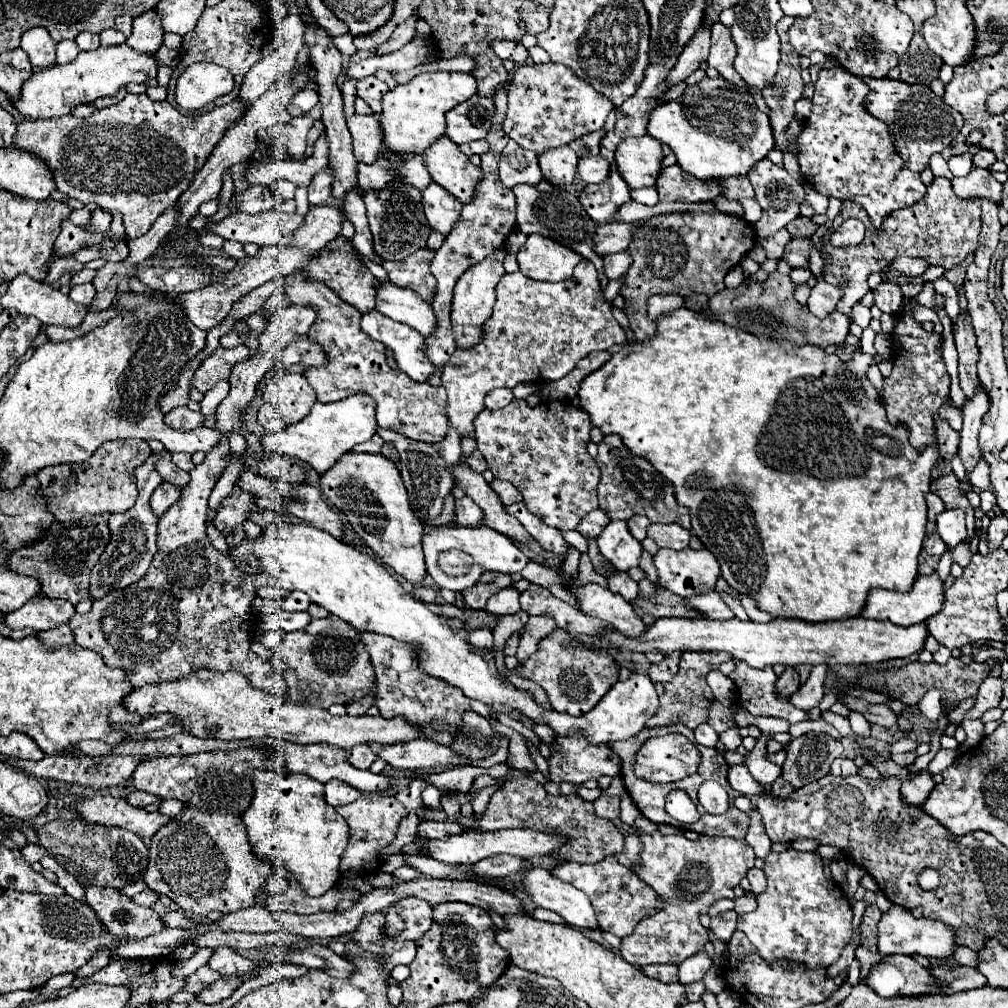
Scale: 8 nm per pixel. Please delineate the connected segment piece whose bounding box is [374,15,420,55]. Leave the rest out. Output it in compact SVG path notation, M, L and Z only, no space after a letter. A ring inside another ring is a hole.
M412 15L412 17L408 17L404 23L400 23L400 25L394 29L392 37L390 37L386 43L382 43L382 45L378 45L378 47L374 49L374 55L386 55L386 53L398 51L398 49L404 47L410 39L414 39L414 25L416 25L418 19L420 19L420 17Z

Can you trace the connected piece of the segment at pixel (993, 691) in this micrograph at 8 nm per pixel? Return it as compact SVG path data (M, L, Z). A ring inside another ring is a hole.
M986 677L986 681L978 689L976 705L964 717L980 719L988 709L998 707L1000 699L1002 699L1002 679L1000 677Z

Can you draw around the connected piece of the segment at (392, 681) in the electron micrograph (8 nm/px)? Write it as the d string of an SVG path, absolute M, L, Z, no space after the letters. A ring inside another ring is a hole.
M362 633L362 635L364 635L362 641L370 653L370 661L376 673L378 689L376 689L374 703L380 709L382 717L404 715L408 721L412 719L414 723L426 729L432 719L454 723L454 725L462 723L462 713L466 711L466 703L468 703L462 691L458 691L456 687L450 687L442 679L422 673L418 669L414 649L410 649L406 643L400 643L396 639L390 639L386 635L376 635L376 633Z

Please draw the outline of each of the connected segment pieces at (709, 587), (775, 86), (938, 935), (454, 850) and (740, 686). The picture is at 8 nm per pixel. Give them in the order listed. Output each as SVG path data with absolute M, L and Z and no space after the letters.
M660 549L654 557L654 565L658 569L658 583L680 597L714 591L720 577L718 561L706 549Z
M782 17L780 23L778 23L778 35L780 35L780 41L782 41L782 57L780 57L780 65L778 65L778 73L774 77L774 83L770 87L764 87L762 89L762 97L770 109L768 117L770 117L770 123L772 123L772 131L774 131L774 139L776 139L776 149L780 151L788 151L788 137L786 137L786 129L790 125L790 121L794 119L796 115L796 101L802 97L802 91L804 91L804 81L800 77L800 55L794 51L794 47L790 47L790 41L788 41L788 29L790 25L794 23L792 17Z
M892 905L888 913L882 915L878 923L878 951L882 957L886 955L922 955L928 959L950 959L954 955L956 941L954 929L940 921L932 919L914 919L912 913L900 905Z
M500 829L500 831L462 831L460 835L450 835L448 839L428 839L416 835L414 841L424 841L420 845L420 851L428 853L432 859L452 863L452 865L474 865L480 859L486 859L490 855L498 853L508 853L508 855L518 855L524 859L538 859L548 855L552 849L558 849L566 843L562 835L554 833L540 833L534 829Z
M744 661L736 663L736 669L728 675L734 681L740 707L758 717L780 717L790 723L806 721L808 713L796 709L788 699L780 699L774 693L776 675L772 667L754 669Z

